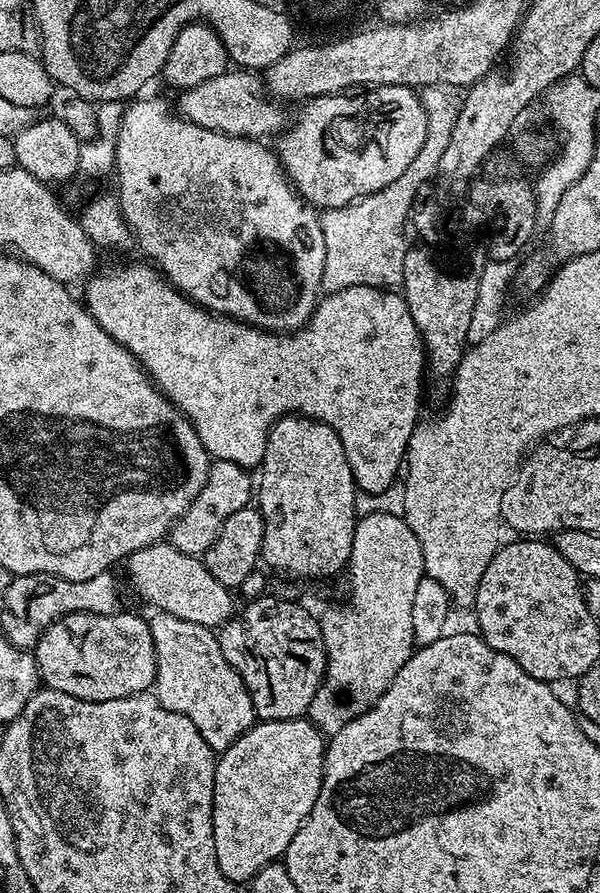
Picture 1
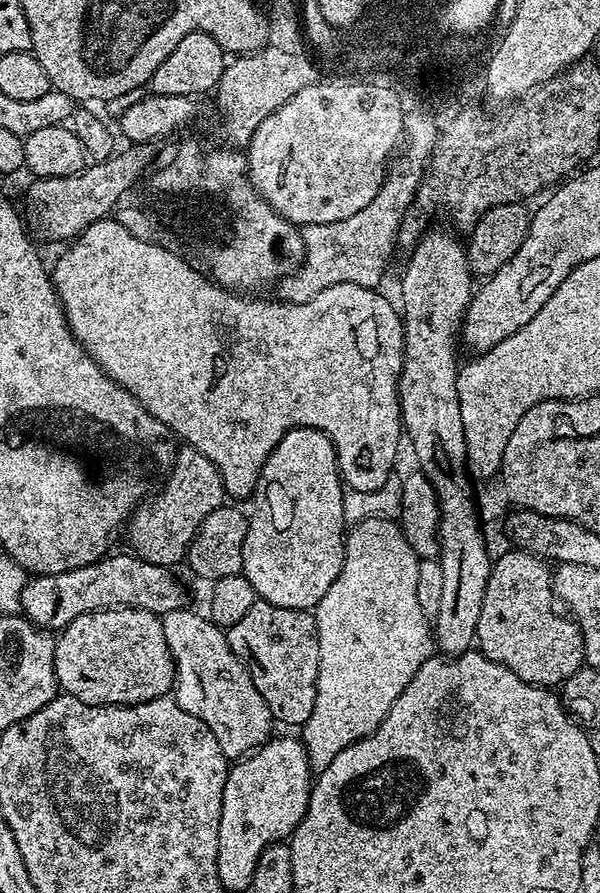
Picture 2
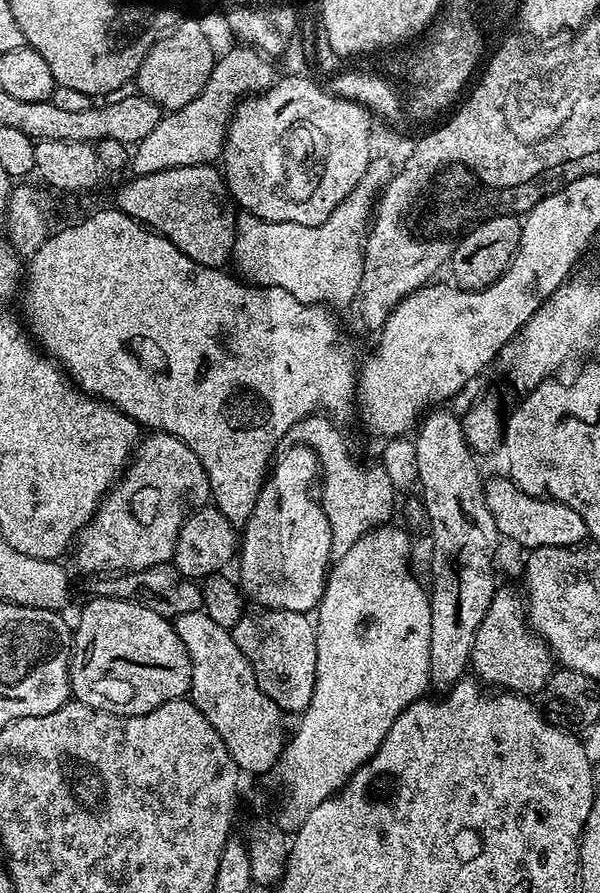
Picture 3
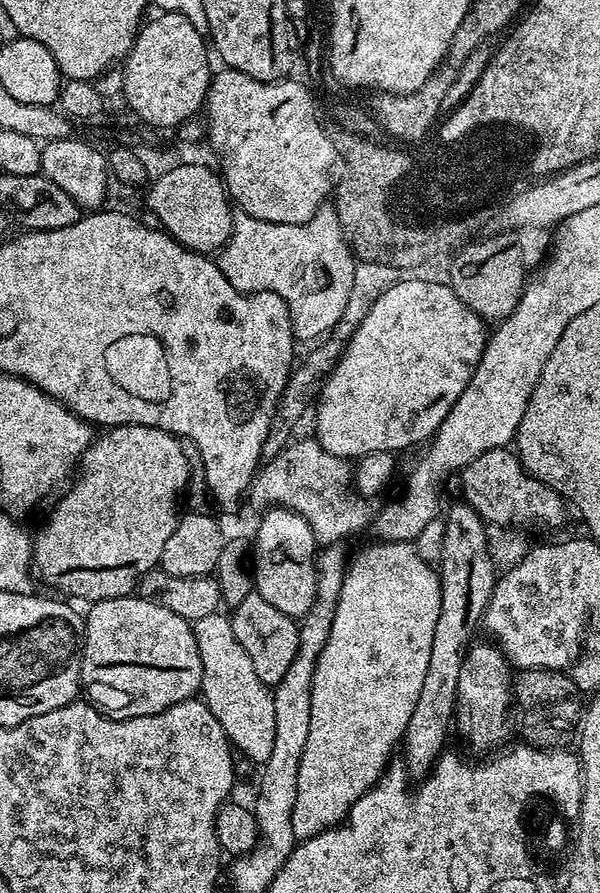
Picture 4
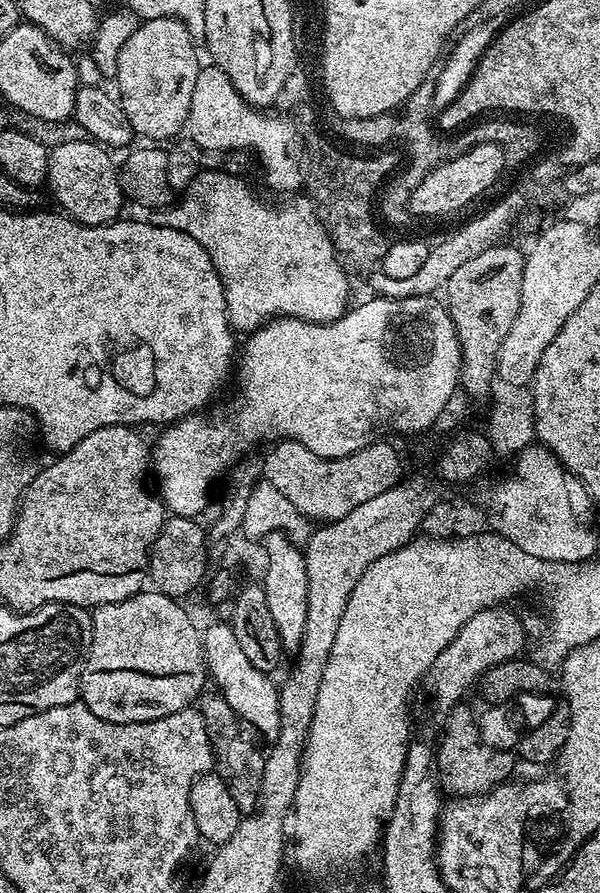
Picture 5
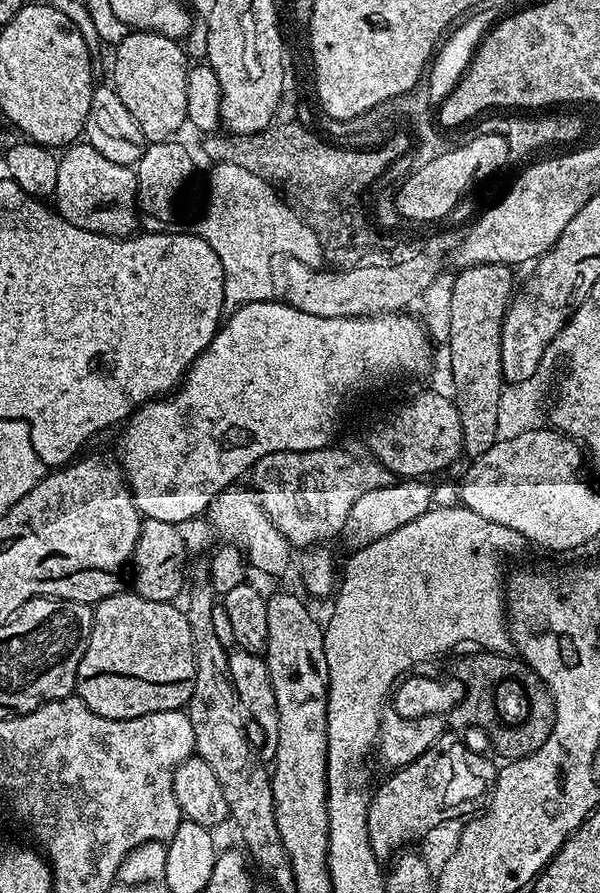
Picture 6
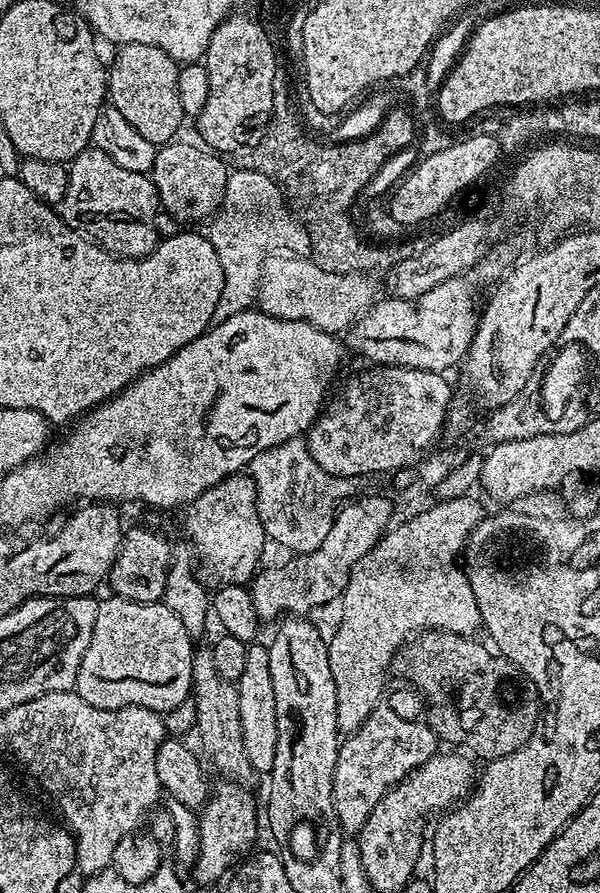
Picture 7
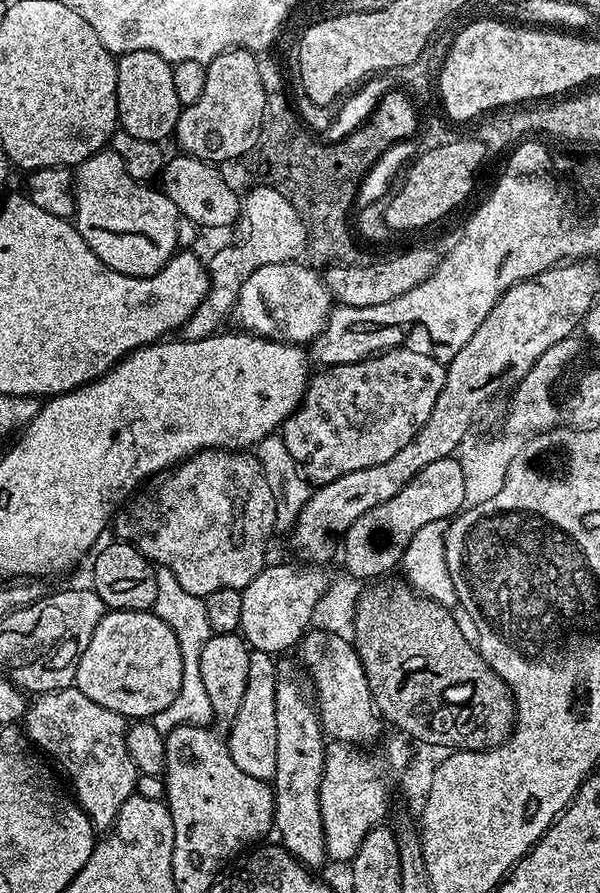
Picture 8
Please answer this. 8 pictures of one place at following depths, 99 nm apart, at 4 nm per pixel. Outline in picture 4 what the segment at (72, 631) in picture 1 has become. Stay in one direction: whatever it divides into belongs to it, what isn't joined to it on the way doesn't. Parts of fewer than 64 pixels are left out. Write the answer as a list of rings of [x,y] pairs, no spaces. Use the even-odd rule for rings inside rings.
[[[139,594],[130,596],[119,596],[109,600],[98,600],[91,605],[92,608],[86,612],[84,622],[84,647],[80,658],[80,686],[85,696],[95,707],[99,708],[101,713],[107,714],[117,720],[129,720],[139,716],[149,716],[158,714],[170,706],[180,704],[184,700],[193,699],[200,692],[200,683],[202,682],[202,658],[198,654],[198,642],[193,625],[185,620],[183,615],[174,610],[170,610],[167,603],[161,602],[156,598],[145,598]]]

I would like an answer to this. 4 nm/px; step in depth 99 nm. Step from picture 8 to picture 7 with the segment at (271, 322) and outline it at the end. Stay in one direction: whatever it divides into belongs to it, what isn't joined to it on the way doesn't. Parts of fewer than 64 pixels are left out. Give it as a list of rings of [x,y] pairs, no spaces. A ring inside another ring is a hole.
[[[273,254],[266,258],[260,271],[258,308],[279,320],[301,320],[323,332],[340,334],[377,303],[372,279],[362,272],[322,270],[312,259],[295,254]]]

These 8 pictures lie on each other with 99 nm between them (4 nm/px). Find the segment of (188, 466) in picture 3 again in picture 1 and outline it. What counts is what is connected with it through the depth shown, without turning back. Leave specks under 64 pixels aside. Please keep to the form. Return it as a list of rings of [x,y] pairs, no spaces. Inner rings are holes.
[[[213,459],[208,465],[206,484],[194,502],[180,515],[179,520],[170,529],[170,543],[182,554],[203,557],[204,551],[212,545],[214,538],[222,530],[226,518],[238,510],[249,507],[254,500],[254,480],[249,469],[238,466],[234,462]]]

